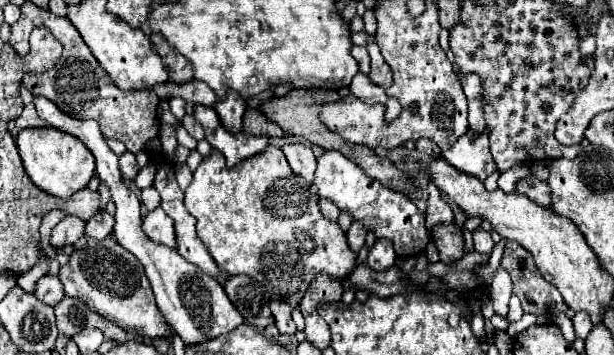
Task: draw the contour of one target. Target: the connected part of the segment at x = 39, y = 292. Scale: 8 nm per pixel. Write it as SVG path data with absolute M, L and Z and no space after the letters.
M43 275L37 283L35 283L35 297L45 303L45 305L57 305L59 299L63 297L63 291L61 291L61 283L57 277L53 275Z

